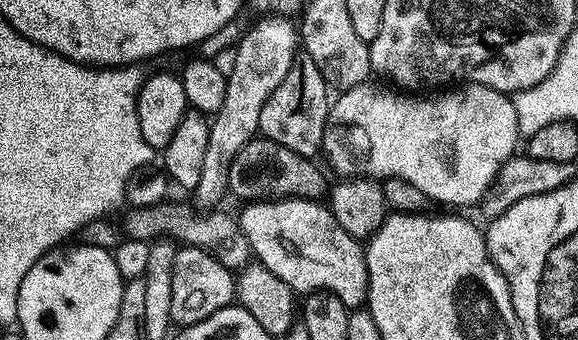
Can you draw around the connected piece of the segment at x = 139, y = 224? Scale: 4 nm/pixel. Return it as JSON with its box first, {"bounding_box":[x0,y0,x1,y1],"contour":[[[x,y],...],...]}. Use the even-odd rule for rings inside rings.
{"bounding_box":[125,201,252,269],"contour":[[[163,201],[147,207],[130,207],[126,215],[125,238],[150,243],[152,240],[169,236],[182,245],[199,247],[215,255],[220,265],[231,269],[240,269],[251,260],[252,252],[244,233],[238,228],[237,218],[225,215],[222,209],[215,209],[209,214],[195,213],[189,202],[170,203]]]}

